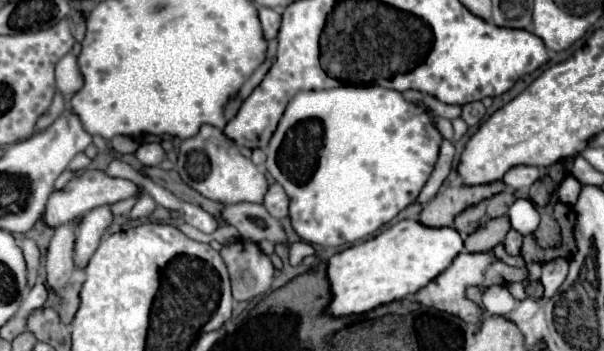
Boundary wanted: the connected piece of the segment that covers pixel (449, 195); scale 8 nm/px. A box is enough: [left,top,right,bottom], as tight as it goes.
[418,182,504,228]

